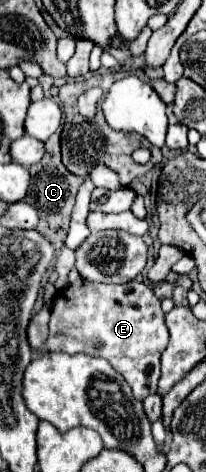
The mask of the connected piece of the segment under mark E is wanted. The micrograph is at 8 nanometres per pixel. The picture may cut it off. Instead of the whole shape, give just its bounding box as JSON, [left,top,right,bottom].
[46,279,168,401]

